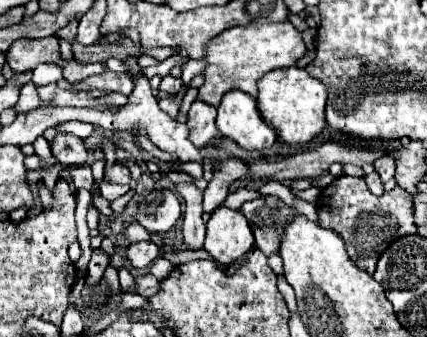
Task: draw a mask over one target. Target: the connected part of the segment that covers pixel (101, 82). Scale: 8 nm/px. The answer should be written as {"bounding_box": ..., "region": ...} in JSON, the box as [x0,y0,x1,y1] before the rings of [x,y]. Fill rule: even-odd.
{"bounding_box":[57,70,132,94],"region":[[[104,70],[102,74],[98,76],[90,76],[74,86],[69,86],[69,83],[62,79],[60,82],[57,82],[57,87],[63,90],[68,90],[74,88],[74,90],[90,90],[99,89],[99,90],[114,90],[114,92],[122,92],[122,94],[130,94],[132,92],[132,78],[126,74],[126,72],[110,72],[110,70]]]}

